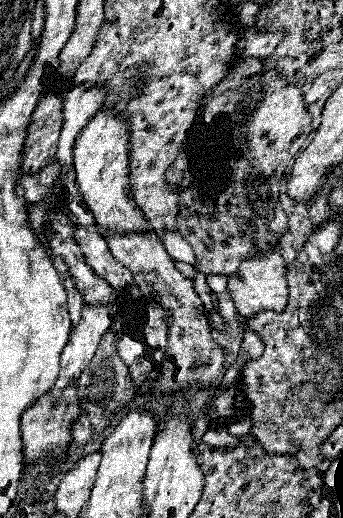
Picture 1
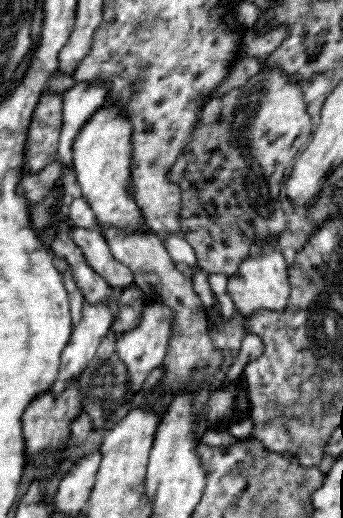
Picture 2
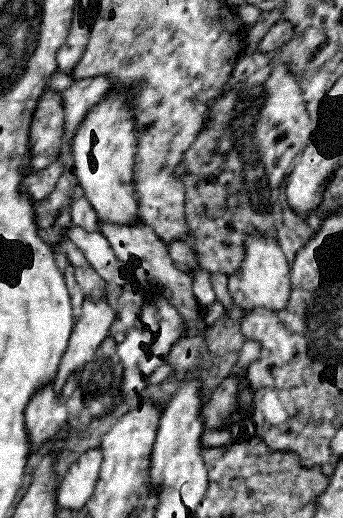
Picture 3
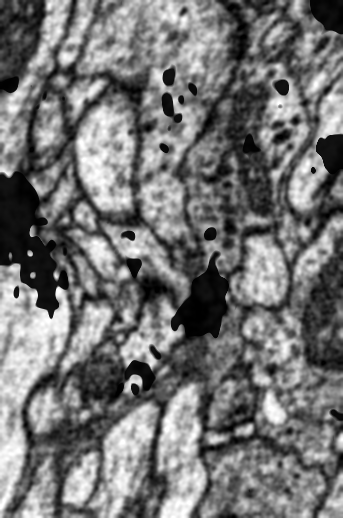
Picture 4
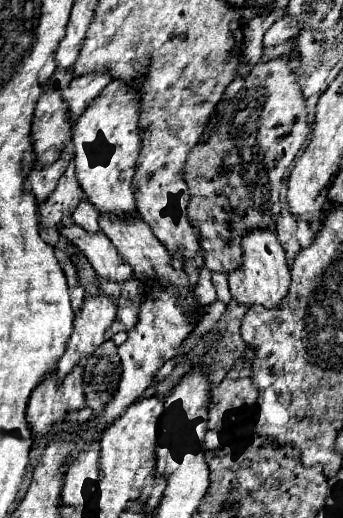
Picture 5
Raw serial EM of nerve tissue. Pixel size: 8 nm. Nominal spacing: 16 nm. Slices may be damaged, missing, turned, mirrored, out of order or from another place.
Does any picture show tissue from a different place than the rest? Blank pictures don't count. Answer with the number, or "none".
none

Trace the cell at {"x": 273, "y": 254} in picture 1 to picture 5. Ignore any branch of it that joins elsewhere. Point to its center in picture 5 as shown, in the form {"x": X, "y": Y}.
{"x": 263, "y": 279}

